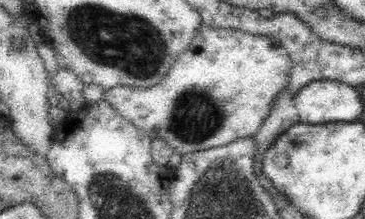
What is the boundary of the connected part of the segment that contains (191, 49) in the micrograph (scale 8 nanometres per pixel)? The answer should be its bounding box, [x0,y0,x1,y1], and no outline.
[103,23,292,156]

